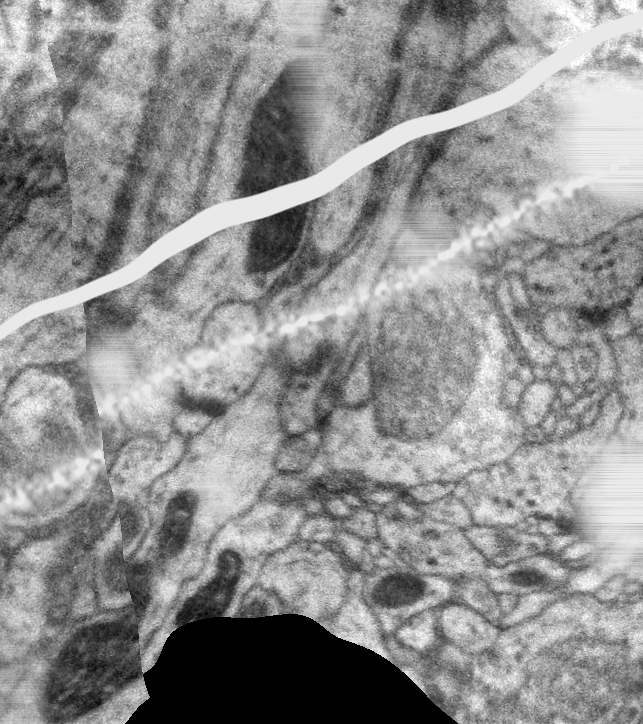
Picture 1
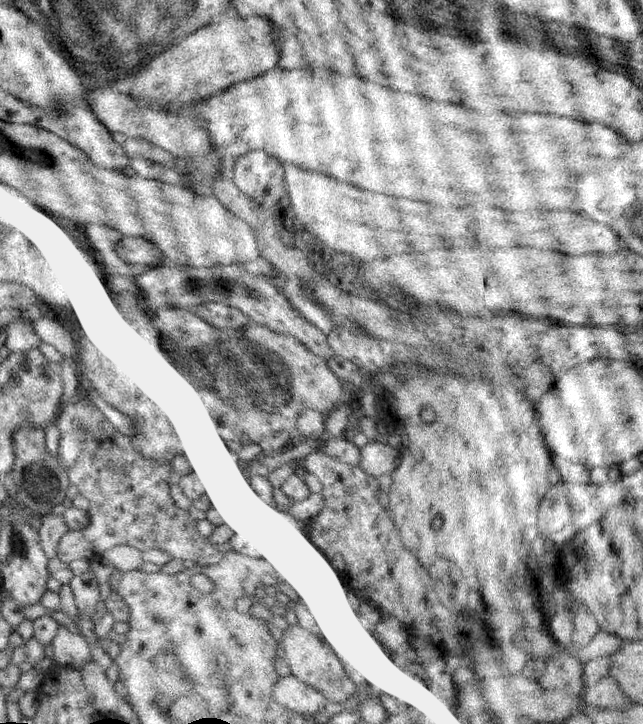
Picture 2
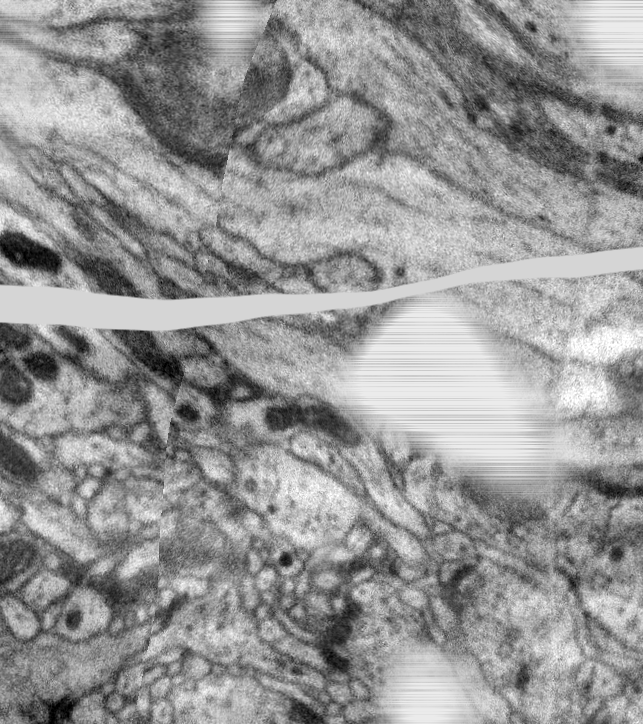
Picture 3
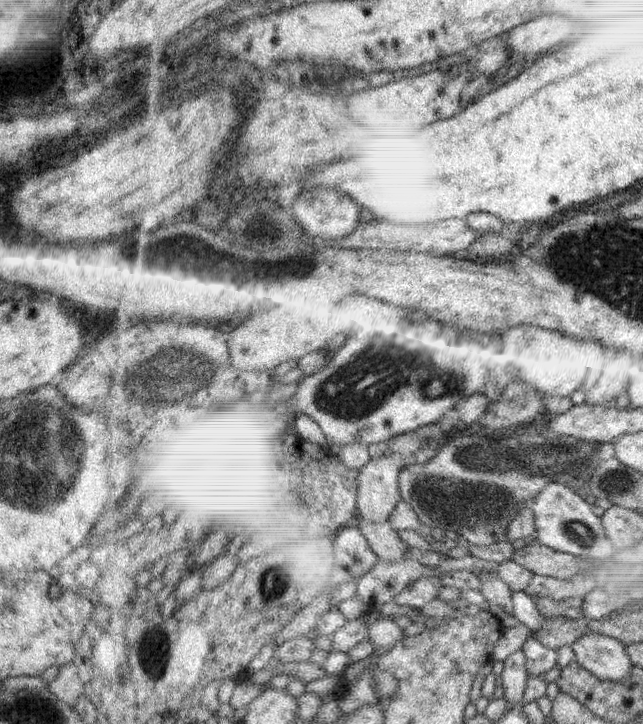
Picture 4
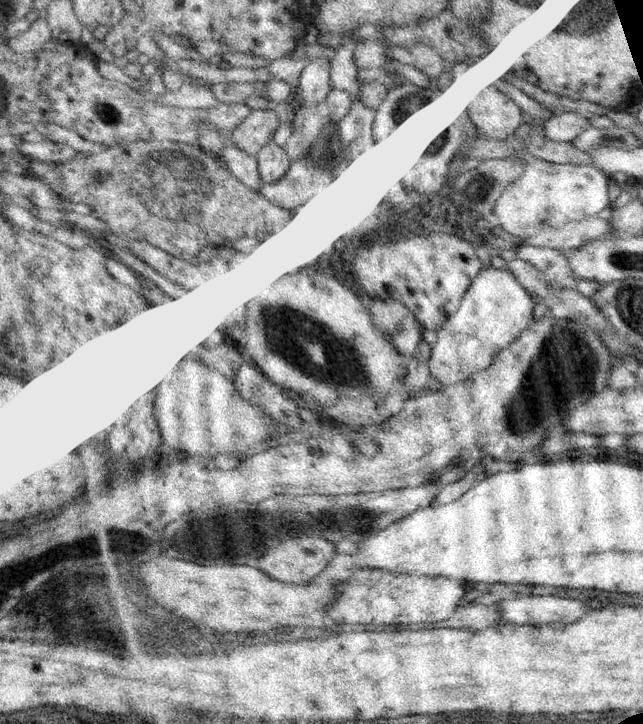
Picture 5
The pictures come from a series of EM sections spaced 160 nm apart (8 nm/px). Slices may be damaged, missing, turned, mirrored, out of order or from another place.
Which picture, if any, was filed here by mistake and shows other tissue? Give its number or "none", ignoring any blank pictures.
none

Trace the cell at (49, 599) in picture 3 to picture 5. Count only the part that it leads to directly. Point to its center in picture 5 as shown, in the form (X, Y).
(493, 112)

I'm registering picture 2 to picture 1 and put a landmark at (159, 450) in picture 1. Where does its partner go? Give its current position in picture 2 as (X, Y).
(86, 130)

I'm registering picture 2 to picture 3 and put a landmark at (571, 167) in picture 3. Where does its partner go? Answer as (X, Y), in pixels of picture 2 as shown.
(466, 27)

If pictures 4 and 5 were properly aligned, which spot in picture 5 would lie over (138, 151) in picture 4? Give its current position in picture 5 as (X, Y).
(114, 628)

